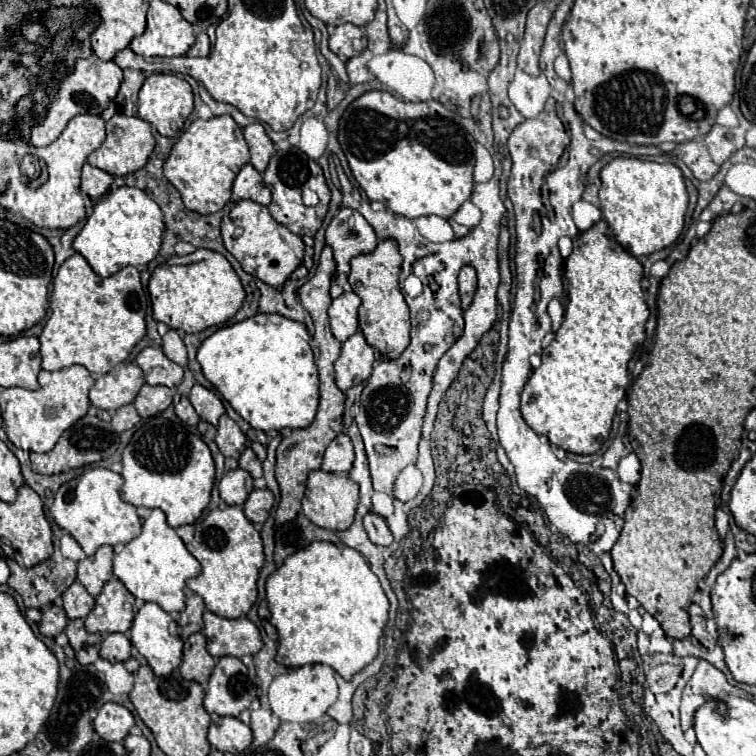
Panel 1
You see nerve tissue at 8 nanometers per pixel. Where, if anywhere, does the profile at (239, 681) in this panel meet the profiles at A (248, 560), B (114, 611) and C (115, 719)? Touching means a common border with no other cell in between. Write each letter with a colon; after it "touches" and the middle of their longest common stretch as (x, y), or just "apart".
A: apart
B: apart
C: apart

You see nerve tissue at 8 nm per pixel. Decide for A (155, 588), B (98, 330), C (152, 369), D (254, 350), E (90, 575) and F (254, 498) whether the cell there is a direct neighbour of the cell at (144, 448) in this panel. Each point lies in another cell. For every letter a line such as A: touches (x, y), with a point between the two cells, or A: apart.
A: touches (165, 517)
B: apart
C: apart
D: apart
E: apart
F: apart

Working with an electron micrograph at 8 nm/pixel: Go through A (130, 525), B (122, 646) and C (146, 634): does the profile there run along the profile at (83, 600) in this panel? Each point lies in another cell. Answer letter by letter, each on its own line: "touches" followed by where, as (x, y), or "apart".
A: apart
B: apart
C: apart

